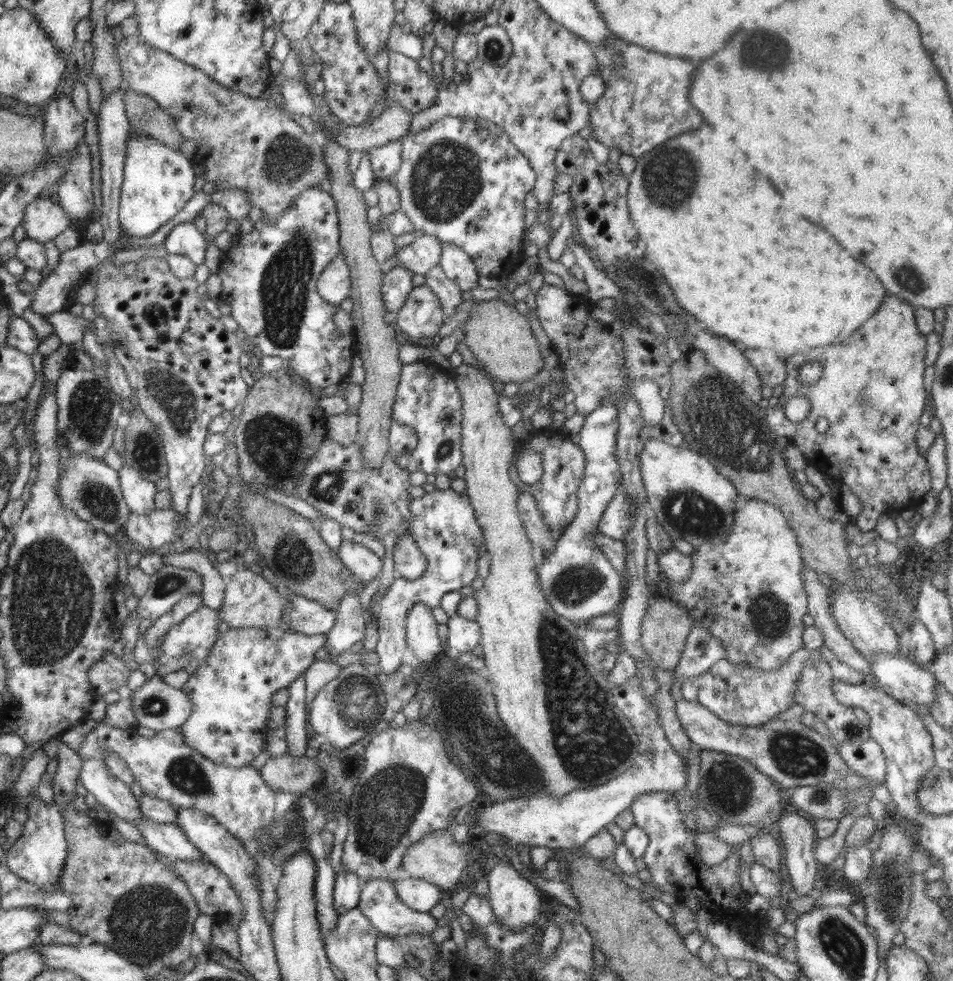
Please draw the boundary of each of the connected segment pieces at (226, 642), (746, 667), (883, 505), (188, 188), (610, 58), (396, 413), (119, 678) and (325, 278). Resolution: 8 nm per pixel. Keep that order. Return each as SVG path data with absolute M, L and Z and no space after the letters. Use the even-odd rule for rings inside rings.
M239 627L222 633L211 646L211 652L199 662L198 669L181 688L194 706L184 724L178 728L185 743L216 764L236 768L250 765L261 753L261 744L270 732L266 727L266 718L271 706L275 705L278 693L291 686L315 661L314 654L325 646L326 639L326 635L307 636L280 628Z
M802 647L780 668L760 670L749 664L734 664L725 658L718 660L704 673L684 680L681 693L684 699L694 700L711 710L724 722L741 727L755 727L777 718L777 714L789 709L793 702L796 683L803 666L808 661L824 661L819 648Z
M886 296L876 314L872 314L872 318L844 342L810 350L806 358L792 356L785 360L787 378L783 384L781 404L765 410L765 424L774 436L788 438L803 452L808 464L816 466L826 479L846 485L860 499L862 512L851 520L862 532L874 529L884 513L906 509L916 511L924 496L932 490L925 453L919 450L915 441L921 426L920 417L929 408L929 397L924 388L926 344L925 336L916 326L912 305L896 296ZM803 362L820 362L822 377L816 384L804 385L798 381ZM794 397L807 398L811 404L806 419L800 423L790 422L782 411L782 404ZM818 420L828 422L826 432L816 430Z
M132 131L127 136L123 183L119 200L119 221L125 233L146 238L162 229L194 196L192 159L160 144L159 140Z
M612 37L603 47L590 45L596 57L598 75L604 79L606 88L602 98L591 106L589 114L589 126L593 128L591 136L599 143L609 150L619 149L619 152L639 159L673 136L702 126L702 115L689 101L689 82L693 72L696 72L696 66L690 61L654 52L618 37Z
M431 361L404 364L392 408L392 419L414 429L418 442L411 453L397 456L397 465L410 473L421 470L436 475L448 474L462 466L462 406L460 392L451 374Z
M107 652L88 671L88 678L98 695L105 695L113 687L126 685L130 670L122 658Z
M341 252L320 273L317 291L325 301L334 306L339 306L345 298L349 297L351 293L350 271Z

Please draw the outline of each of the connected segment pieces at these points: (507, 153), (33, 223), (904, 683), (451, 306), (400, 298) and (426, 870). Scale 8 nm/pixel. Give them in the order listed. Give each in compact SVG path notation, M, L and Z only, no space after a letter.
M447 116L434 124L431 124L428 128L423 128L420 132L413 132L402 138L402 154L400 168L392 176L391 182L398 189L400 196L400 209L410 219L410 222L414 225L414 228L419 233L428 234L430 236L436 236L442 243L450 243L460 247L475 264L476 270L479 276L489 277L503 277L507 275L509 269L519 262L523 262L523 236L525 234L526 222L524 221L524 213L526 207L524 207L524 198L526 194L534 188L536 175L528 162L519 150L516 149L514 143L510 141L510 137L504 130L496 126L489 120L483 120L482 123L470 120L469 118L456 118Z
M52 193L43 195L38 200L28 204L21 224L23 224L27 238L31 238L40 244L46 244L64 232L71 224L71 221L65 217L65 210L56 202Z
M876 653L870 660L879 689L904 705L930 708L935 699L937 678L916 663L890 653Z
M440 265L433 266L426 274L426 281L432 292L437 294L445 316L456 316L456 308L462 301L462 289L450 280Z
M396 266L383 274L381 291L386 312L398 311L404 304L413 289L411 281L413 275L413 272L409 272L403 266Z
M449 828L438 832L432 832L424 836L420 842L412 844L408 852L402 858L402 867L410 874L410 877L424 880L425 882L435 884L440 889L454 890L460 885L462 872L469 866L475 842L469 840L465 844L457 843L453 832Z

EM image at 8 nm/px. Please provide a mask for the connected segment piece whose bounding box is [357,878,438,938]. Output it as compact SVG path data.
M372 878L372 880L364 880L361 885L362 892L360 892L360 902L357 908L364 913L364 916L370 920L372 926L382 936L394 938L403 934L409 936L412 933L420 936L431 936L438 928L436 918L428 915L428 912L417 912L412 910L412 908L406 907L398 899L393 884L389 883L389 881L384 882L380 878Z

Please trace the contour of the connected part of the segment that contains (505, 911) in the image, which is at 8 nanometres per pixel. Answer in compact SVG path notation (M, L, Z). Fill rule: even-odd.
M498 862L488 872L488 901L496 920L503 929L509 931L521 931L530 923L537 922L541 903L538 894L539 889L517 872L510 863Z

